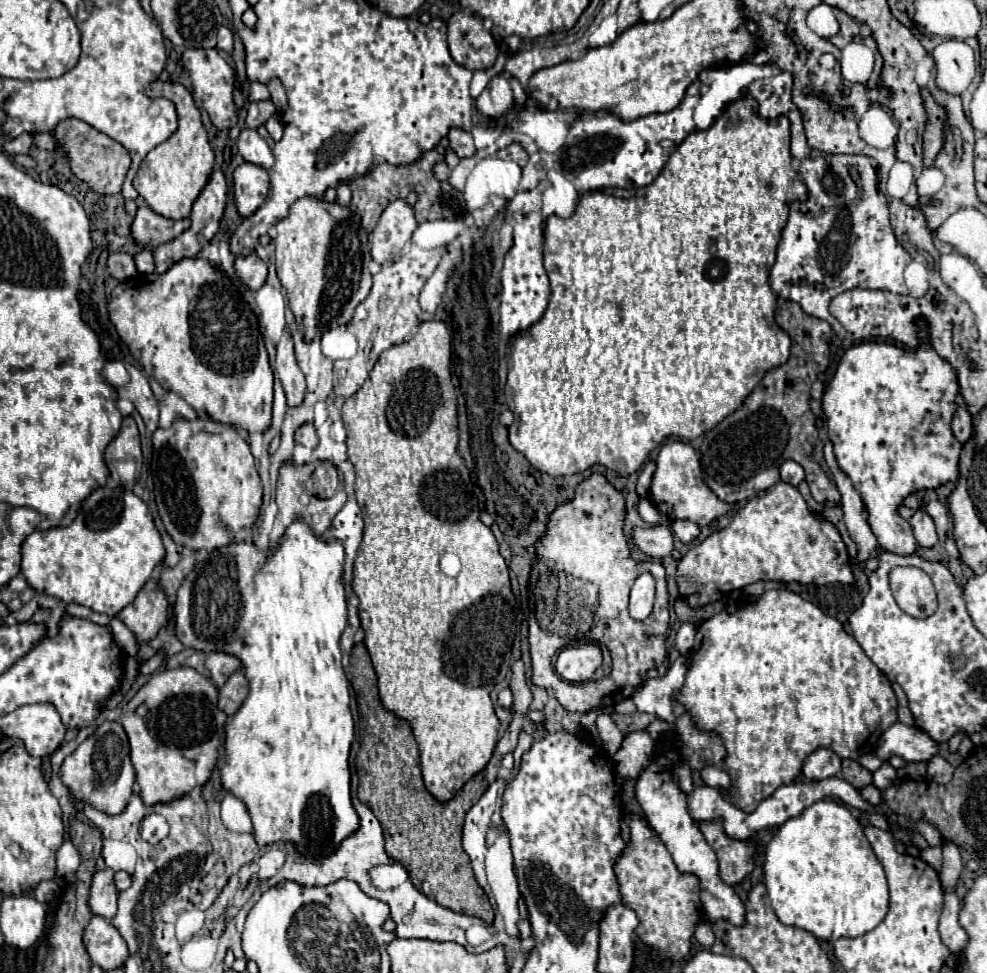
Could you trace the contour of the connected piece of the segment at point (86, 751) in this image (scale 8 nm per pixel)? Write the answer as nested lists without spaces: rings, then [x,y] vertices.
[[[104,721],[98,725],[96,731],[62,761],[60,779],[78,801],[90,803],[94,809],[108,815],[122,813],[134,787],[134,767],[130,763],[130,747],[124,727],[114,721]]]

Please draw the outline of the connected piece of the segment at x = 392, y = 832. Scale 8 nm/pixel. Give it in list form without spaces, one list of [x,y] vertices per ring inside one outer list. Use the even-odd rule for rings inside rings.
[[[364,643],[354,645],[350,655],[350,665],[352,665],[352,689],[356,693],[358,711],[360,711],[360,725],[368,733],[362,735],[362,751],[358,751],[356,755],[356,767],[360,771],[358,799],[366,803],[382,823],[384,837],[386,837],[386,853],[390,855],[390,859],[394,859],[408,871],[416,889],[420,889],[428,899],[456,913],[474,915],[484,919],[486,923],[492,923],[494,909],[490,901],[486,901],[484,889],[474,879],[470,859],[462,849],[462,825],[464,825],[464,815],[474,805],[474,799],[478,801],[488,789],[488,783],[496,781],[502,757],[506,753],[512,753],[518,745],[518,735],[522,731],[522,723],[528,713],[528,705],[532,701],[532,691],[526,685],[524,663],[516,661],[511,668],[512,681],[509,687],[514,693],[514,715],[508,731],[498,741],[496,751],[486,767],[486,777],[478,773],[448,803],[436,801],[426,791],[422,781],[422,771],[420,771],[418,745],[412,735],[412,727],[408,725],[406,719],[400,719],[388,709],[384,709],[378,697],[376,673],[372,669],[370,655]]]

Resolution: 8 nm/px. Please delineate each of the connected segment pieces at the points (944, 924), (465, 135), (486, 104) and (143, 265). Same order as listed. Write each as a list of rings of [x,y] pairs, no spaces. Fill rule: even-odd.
[[[954,891],[944,893],[944,909],[940,915],[940,937],[950,952],[959,953],[964,950],[968,943],[966,931],[958,923],[960,913],[960,901]]]
[[[452,129],[448,133],[448,139],[450,139],[450,149],[462,159],[462,157],[472,157],[476,153],[476,147],[474,147],[474,141],[472,141],[472,135],[464,129]]]
[[[500,73],[490,79],[490,83],[482,91],[482,95],[476,99],[476,107],[478,107],[478,111],[480,111],[482,117],[494,117],[494,119],[498,119],[512,105],[514,105],[514,97],[512,97],[510,83]]]
[[[142,249],[142,251],[134,257],[134,261],[136,261],[136,267],[138,267],[140,273],[144,273],[144,275],[154,273],[154,255],[152,255],[150,249]]]

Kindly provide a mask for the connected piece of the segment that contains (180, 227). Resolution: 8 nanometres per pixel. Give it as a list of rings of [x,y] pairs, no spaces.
[[[142,203],[138,205],[132,223],[132,237],[138,247],[158,247],[182,235],[182,231],[186,231],[188,227],[190,227],[190,219],[172,221],[154,213],[146,203]]]

